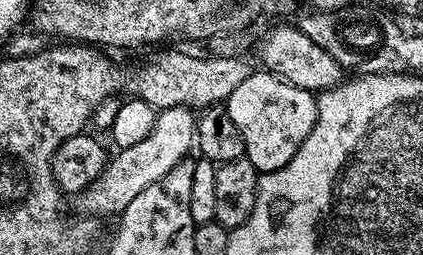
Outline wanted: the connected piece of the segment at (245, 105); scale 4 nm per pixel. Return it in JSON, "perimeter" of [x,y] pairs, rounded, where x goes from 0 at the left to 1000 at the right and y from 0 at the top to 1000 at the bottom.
{"perimeter":[[[629,271],[605,275],[532,396],[551,490],[579,537],[579,620],[615,678],[664,663],[712,584],[740,506],[754,439],[754,392],[738,361],[662,310]]]}

